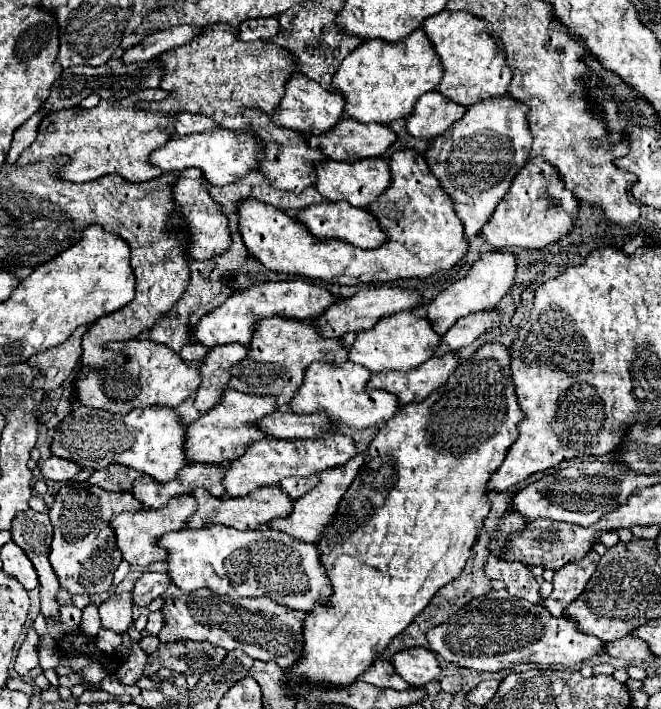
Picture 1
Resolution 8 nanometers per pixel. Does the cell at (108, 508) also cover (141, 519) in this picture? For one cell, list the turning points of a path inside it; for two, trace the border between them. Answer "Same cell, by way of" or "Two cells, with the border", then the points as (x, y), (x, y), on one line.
Two cells, with the border (123, 560), (110, 522), (113, 521), (114, 516), (118, 516), (122, 512), (136, 512), (136, 510), (143, 509)

